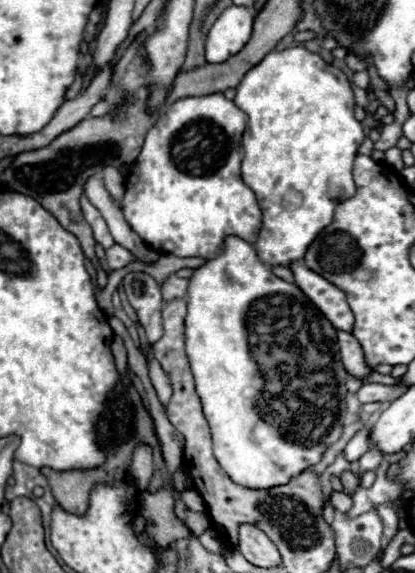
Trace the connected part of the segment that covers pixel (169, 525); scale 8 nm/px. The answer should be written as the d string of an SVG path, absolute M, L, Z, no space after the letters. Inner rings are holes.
M165 490L157 494L139 496L139 514L153 526L145 526L145 534L155 542L155 550L169 548L175 540L185 538L189 534L187 526L175 518L173 506L175 506L177 494L169 494Z

